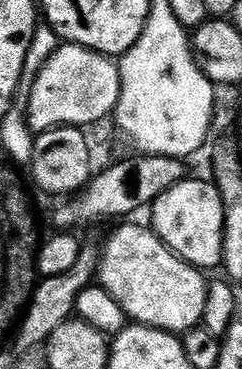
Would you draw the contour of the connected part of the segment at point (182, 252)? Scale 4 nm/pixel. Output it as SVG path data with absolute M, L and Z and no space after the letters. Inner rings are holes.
M185 180L168 188L153 202L152 229L179 258L192 266L207 268L223 261L226 217L217 185Z

